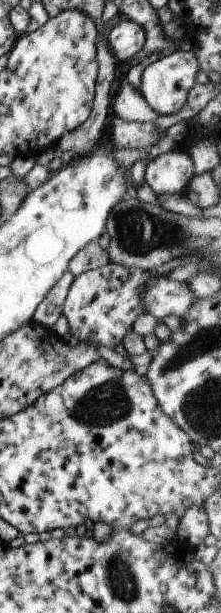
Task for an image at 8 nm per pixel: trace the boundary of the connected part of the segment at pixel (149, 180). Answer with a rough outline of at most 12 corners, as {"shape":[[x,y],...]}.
{"shape":[[170,146],[145,167],[159,195],[183,194],[193,176],[186,148]]}

